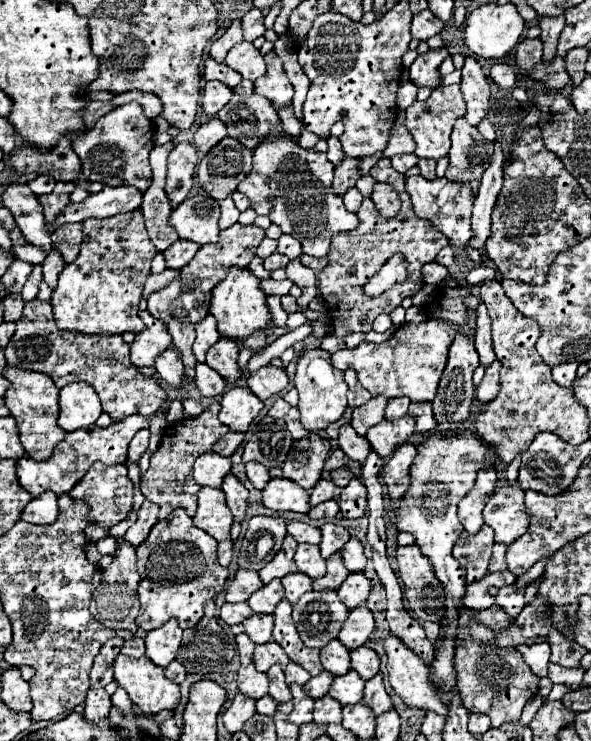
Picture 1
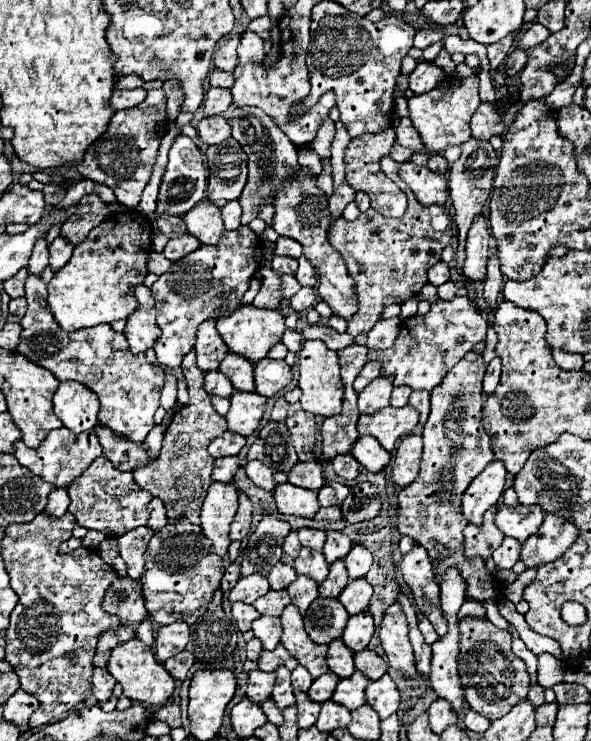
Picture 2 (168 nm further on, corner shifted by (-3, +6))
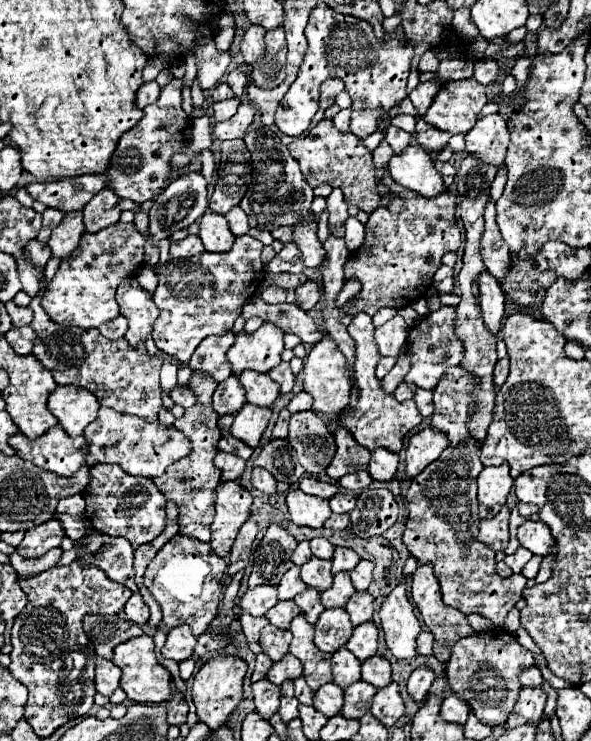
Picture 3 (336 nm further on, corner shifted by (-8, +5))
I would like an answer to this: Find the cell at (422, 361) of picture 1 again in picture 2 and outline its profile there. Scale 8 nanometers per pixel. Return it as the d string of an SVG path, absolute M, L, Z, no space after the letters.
M467 296L437 300L425 316L416 315L402 321L397 342L389 350L369 350L367 360L381 362L381 374L395 376L395 386L431 392L467 350L485 340L487 328L479 308Z

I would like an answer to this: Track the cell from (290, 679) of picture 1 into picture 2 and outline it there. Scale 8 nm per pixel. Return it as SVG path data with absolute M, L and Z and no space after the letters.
M299 664L299 666L291 672L291 684L293 684L295 688L301 688L303 692L307 692L309 686L311 686L311 682L313 682L313 678L311 678L311 674L305 670L305 666Z

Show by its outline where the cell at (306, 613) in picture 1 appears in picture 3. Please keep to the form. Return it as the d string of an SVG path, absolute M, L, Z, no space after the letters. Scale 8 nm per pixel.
M326 609L316 623L314 643L320 651L334 653L348 643L352 629L354 627L344 609Z

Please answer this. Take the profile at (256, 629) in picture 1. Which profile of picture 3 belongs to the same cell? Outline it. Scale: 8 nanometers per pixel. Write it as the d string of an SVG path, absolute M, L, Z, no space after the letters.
M266 625L262 629L262 637L260 637L260 645L262 651L272 659L272 661L280 661L286 653L288 653L288 645L292 641L292 633L290 631L282 631L274 625Z

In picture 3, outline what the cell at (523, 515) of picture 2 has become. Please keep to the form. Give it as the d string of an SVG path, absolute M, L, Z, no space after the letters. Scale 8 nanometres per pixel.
M526 521L518 527L518 541L524 549L528 549L534 555L546 557L552 553L552 545L554 545L554 537L550 533L550 529L546 527L546 523L542 521Z

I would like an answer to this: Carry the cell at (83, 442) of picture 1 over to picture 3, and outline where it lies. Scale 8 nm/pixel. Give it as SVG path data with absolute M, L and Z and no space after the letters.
M60 425L52 427L34 441L26 439L22 433L16 433L8 443L18 453L18 457L62 477L70 477L86 463L86 441L82 437L66 435Z

